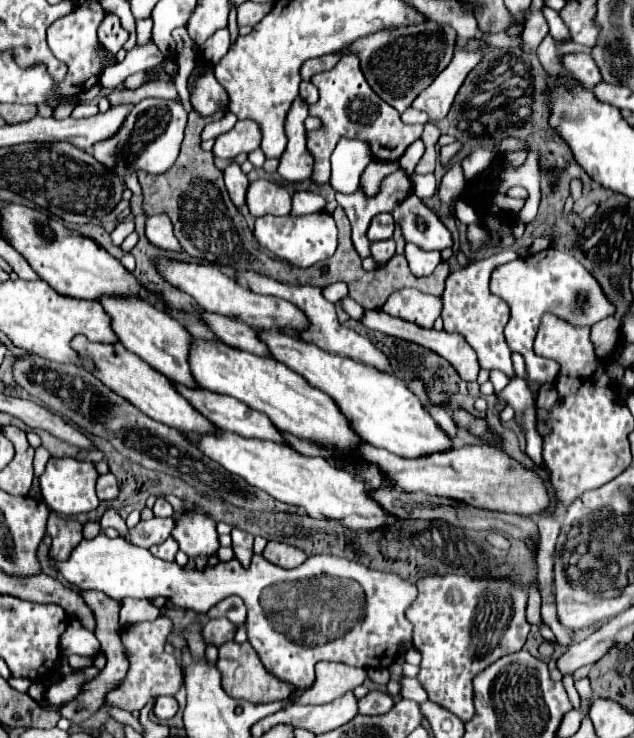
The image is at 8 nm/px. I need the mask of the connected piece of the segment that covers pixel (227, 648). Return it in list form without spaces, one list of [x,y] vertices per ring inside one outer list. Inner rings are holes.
[[[228,641],[226,645],[222,645],[216,665],[218,665],[220,673],[222,673],[224,691],[236,699],[245,699],[252,701],[252,703],[270,703],[290,697],[292,690],[297,689],[294,685],[279,681],[268,673],[262,665],[258,654],[252,649],[252,645],[248,641],[246,643]]]

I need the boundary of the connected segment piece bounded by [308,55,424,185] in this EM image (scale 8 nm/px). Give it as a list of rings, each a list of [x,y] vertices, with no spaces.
[[[344,55],[332,71],[324,71],[312,77],[312,83],[320,89],[320,101],[310,107],[310,115],[322,121],[322,127],[308,131],[308,151],[312,153],[316,165],[312,171],[312,181],[326,185],[330,179],[330,155],[342,137],[362,139],[370,145],[372,157],[378,161],[398,161],[404,151],[422,137],[424,125],[406,125],[400,113],[384,103],[366,83],[356,55]]]

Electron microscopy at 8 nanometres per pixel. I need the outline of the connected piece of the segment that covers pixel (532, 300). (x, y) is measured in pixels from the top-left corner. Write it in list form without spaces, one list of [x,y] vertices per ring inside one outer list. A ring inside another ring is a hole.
[[[550,247],[536,255],[518,257],[510,263],[500,265],[492,273],[490,289],[510,305],[512,315],[506,325],[508,345],[526,357],[528,375],[532,381],[538,383],[552,383],[558,375],[558,361],[538,357],[532,349],[540,319],[544,315],[542,309],[546,309],[546,313],[552,313],[570,325],[588,325],[588,327],[616,313],[616,307],[608,301],[600,283],[572,257],[572,253],[566,253],[558,247],[555,249]]]

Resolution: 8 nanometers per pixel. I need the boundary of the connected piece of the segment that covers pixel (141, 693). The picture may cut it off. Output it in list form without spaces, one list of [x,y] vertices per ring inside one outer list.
[[[158,617],[156,621],[144,621],[130,625],[122,631],[122,643],[130,657],[130,671],[126,679],[106,697],[108,707],[118,707],[128,713],[140,711],[152,697],[160,695],[176,695],[182,687],[182,669],[178,669],[178,661],[174,655],[164,651],[166,637],[172,631],[172,621],[166,617]]]

